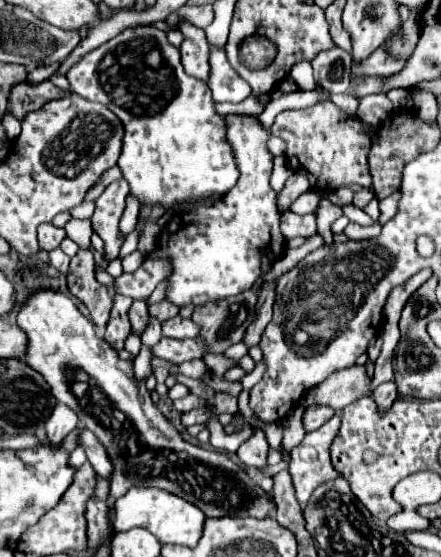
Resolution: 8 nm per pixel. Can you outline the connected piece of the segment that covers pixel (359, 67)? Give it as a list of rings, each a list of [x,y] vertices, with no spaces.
[[[386,46],[378,48],[370,58],[364,62],[354,62],[352,58],[352,76],[390,76],[398,70],[402,70],[404,60],[394,60],[386,54]]]

